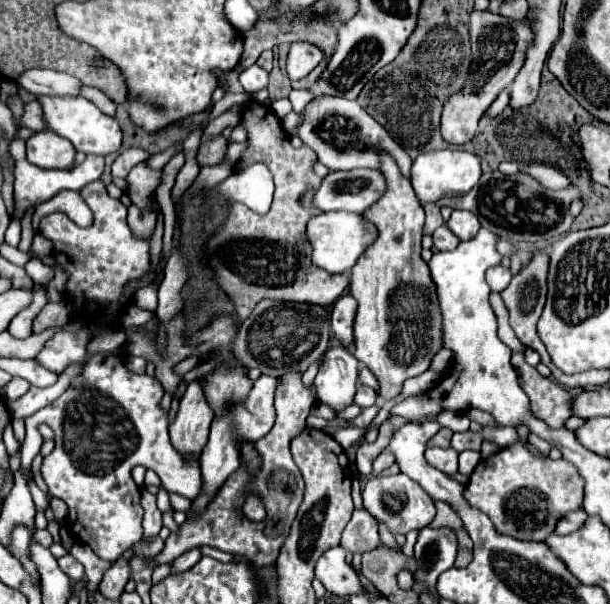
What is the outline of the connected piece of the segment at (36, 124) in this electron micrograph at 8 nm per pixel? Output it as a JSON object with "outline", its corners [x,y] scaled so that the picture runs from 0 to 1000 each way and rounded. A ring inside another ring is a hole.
{"outline":[[[62,167],[39,174],[39,190],[36,190],[36,197],[30,197],[30,210],[43,210],[49,217],[66,217],[75,210],[75,204],[69,197],[69,180],[62,177]]]}

